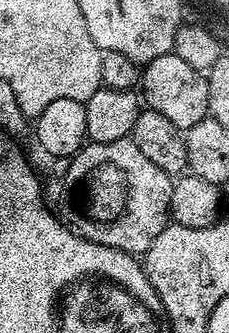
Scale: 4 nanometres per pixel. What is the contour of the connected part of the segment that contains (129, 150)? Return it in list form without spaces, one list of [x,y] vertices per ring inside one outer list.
[[[131,139],[86,143],[70,157],[63,176],[66,223],[87,240],[122,252],[144,254],[169,223],[172,177],[153,166]]]

